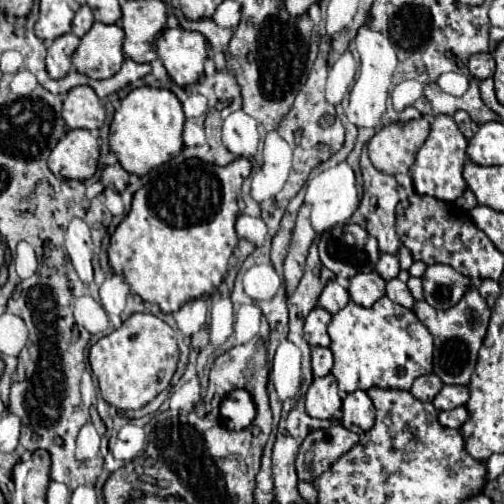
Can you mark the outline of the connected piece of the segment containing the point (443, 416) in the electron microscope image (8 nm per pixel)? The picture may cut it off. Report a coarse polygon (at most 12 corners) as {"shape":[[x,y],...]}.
{"shape":[[457,407],[439,411],[439,423],[461,429],[467,421],[467,409]]}

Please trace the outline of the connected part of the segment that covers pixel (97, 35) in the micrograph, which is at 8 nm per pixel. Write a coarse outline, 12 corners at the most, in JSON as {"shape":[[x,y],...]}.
{"shape":[[93,23],[73,53],[91,79],[121,69],[123,29]]}

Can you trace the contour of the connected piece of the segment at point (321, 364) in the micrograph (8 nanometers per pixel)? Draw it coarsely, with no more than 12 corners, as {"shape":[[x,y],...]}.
{"shape":[[313,347],[313,377],[325,377],[333,367],[329,347]]}

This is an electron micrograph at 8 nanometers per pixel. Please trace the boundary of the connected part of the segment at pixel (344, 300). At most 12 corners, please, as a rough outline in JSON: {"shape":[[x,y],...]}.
{"shape":[[335,279],[319,297],[319,305],[337,313],[349,303],[349,293]]}

